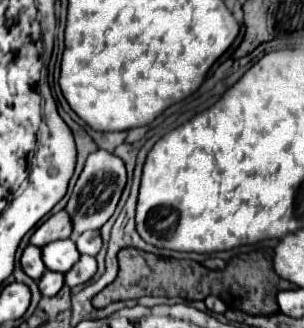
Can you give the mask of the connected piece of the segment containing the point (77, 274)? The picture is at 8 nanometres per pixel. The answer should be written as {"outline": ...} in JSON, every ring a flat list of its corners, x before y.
{"outline":[[81,256,81,260,65,274,65,286,81,286,93,278,97,272,97,262,93,256]]}

